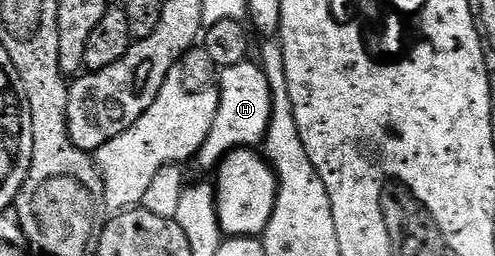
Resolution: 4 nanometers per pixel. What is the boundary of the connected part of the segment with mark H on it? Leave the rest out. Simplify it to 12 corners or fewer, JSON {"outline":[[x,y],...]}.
{"outline":[[247,60],[217,77],[213,128],[193,166],[214,172],[237,148],[258,148],[272,90]]}

